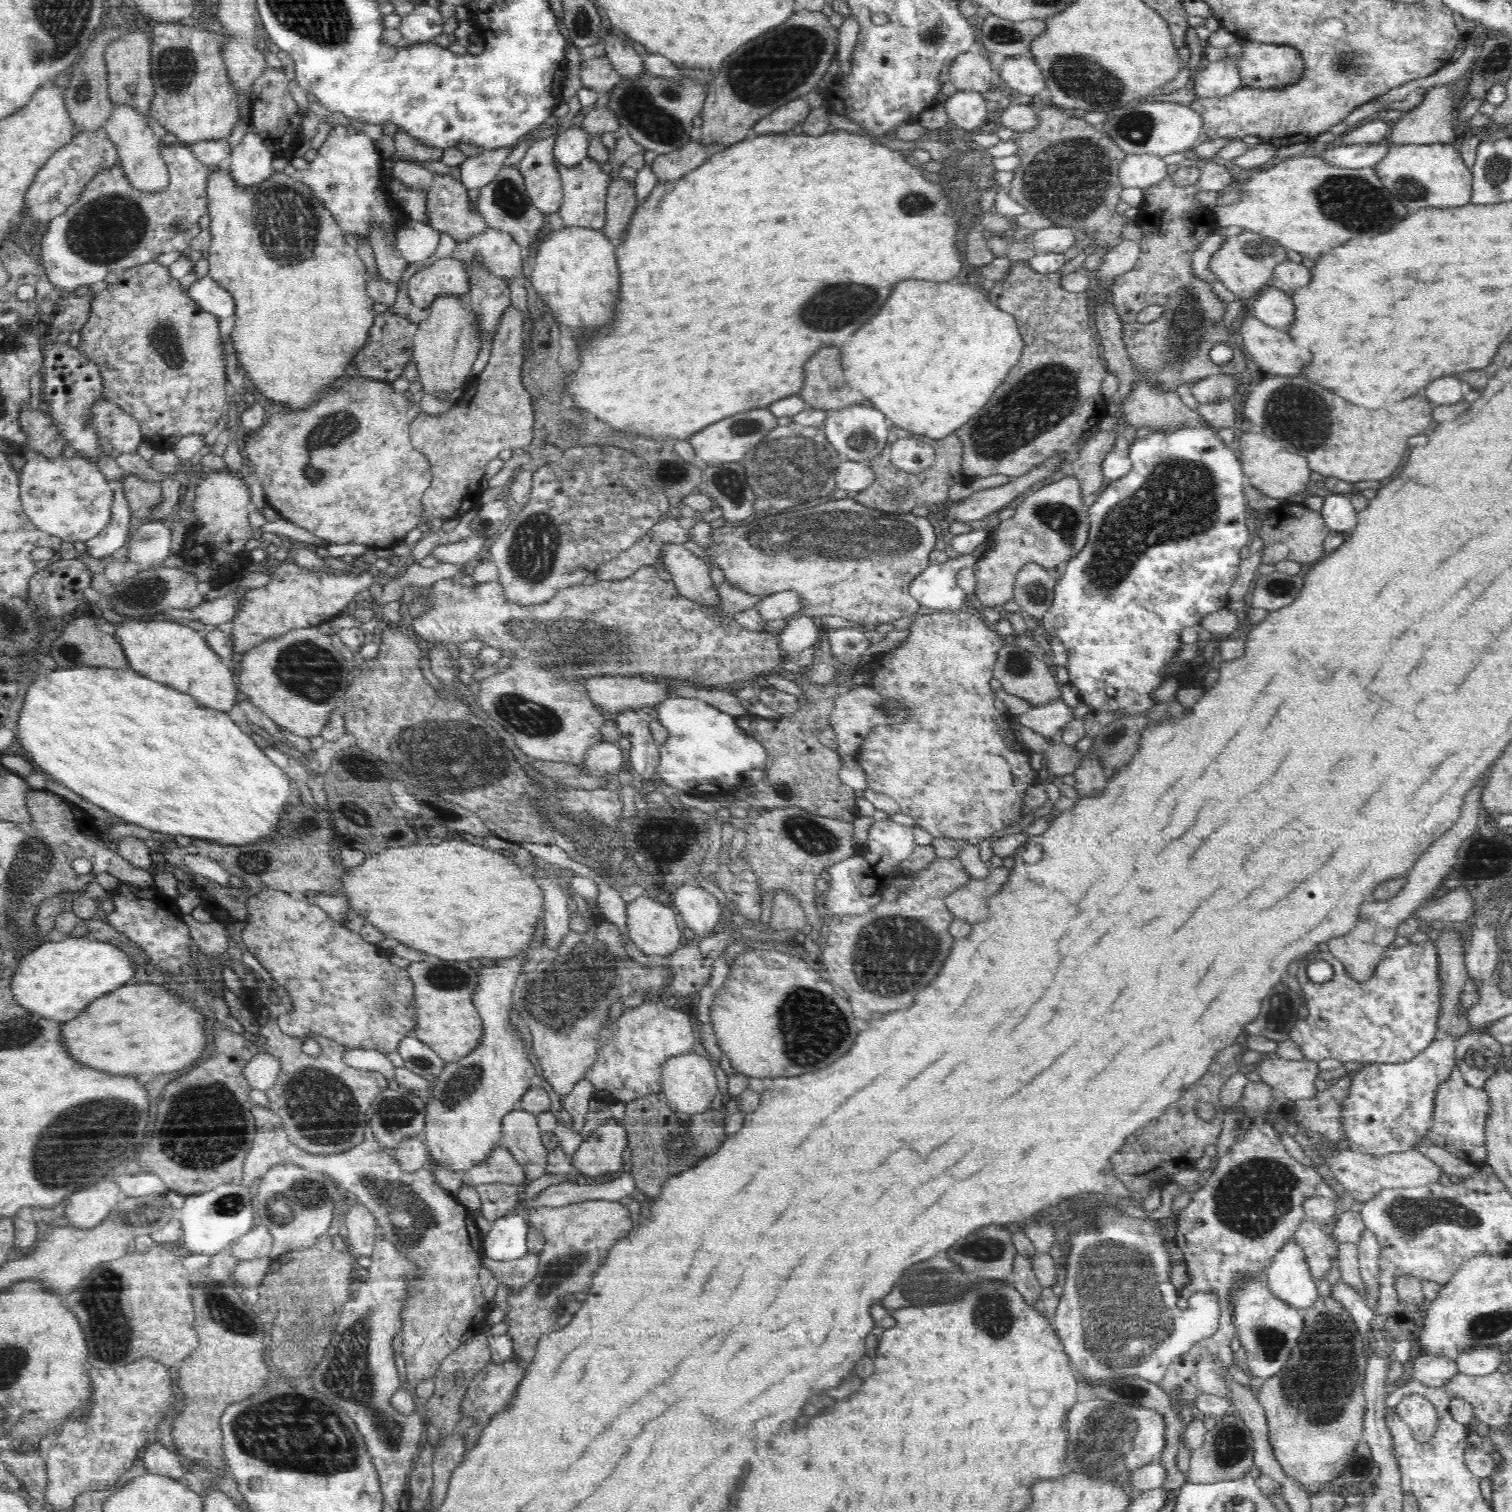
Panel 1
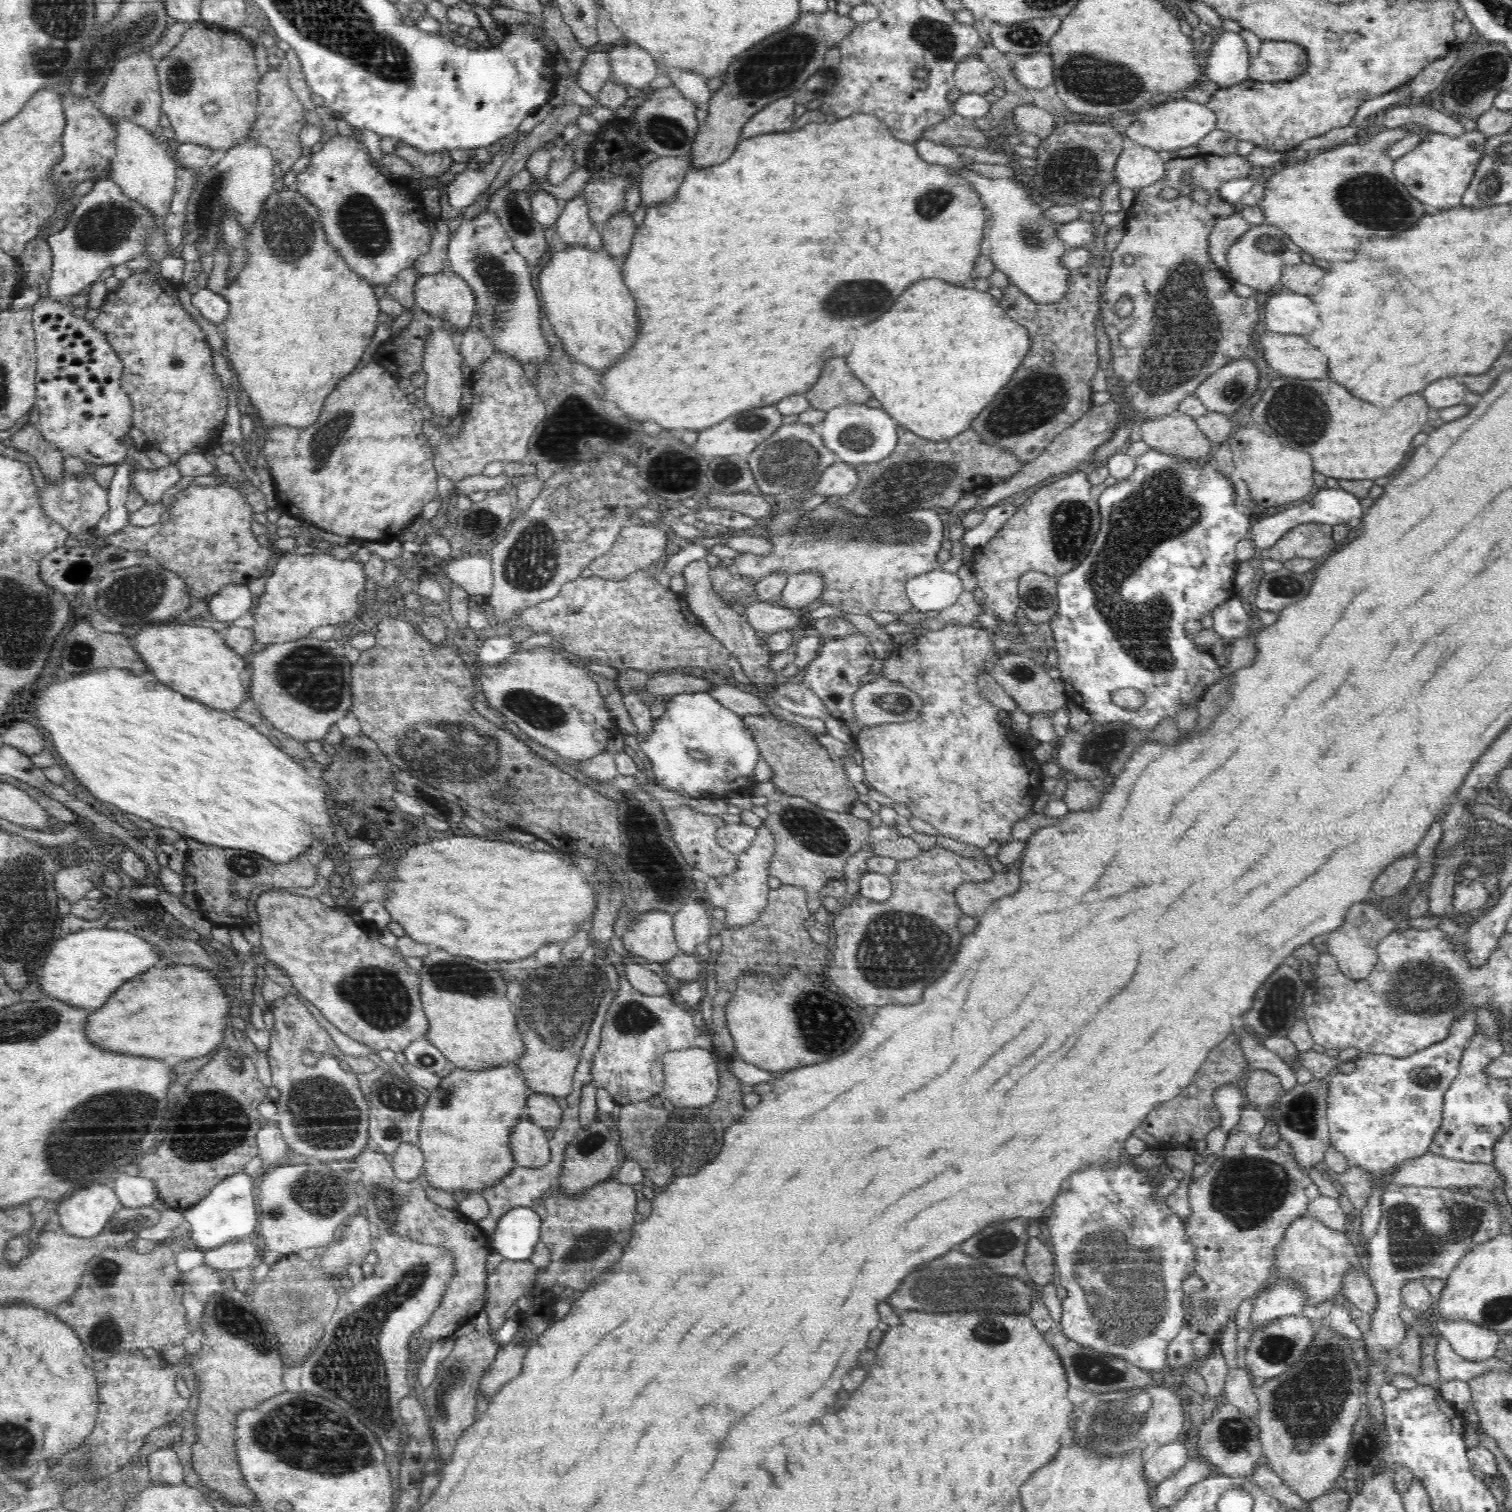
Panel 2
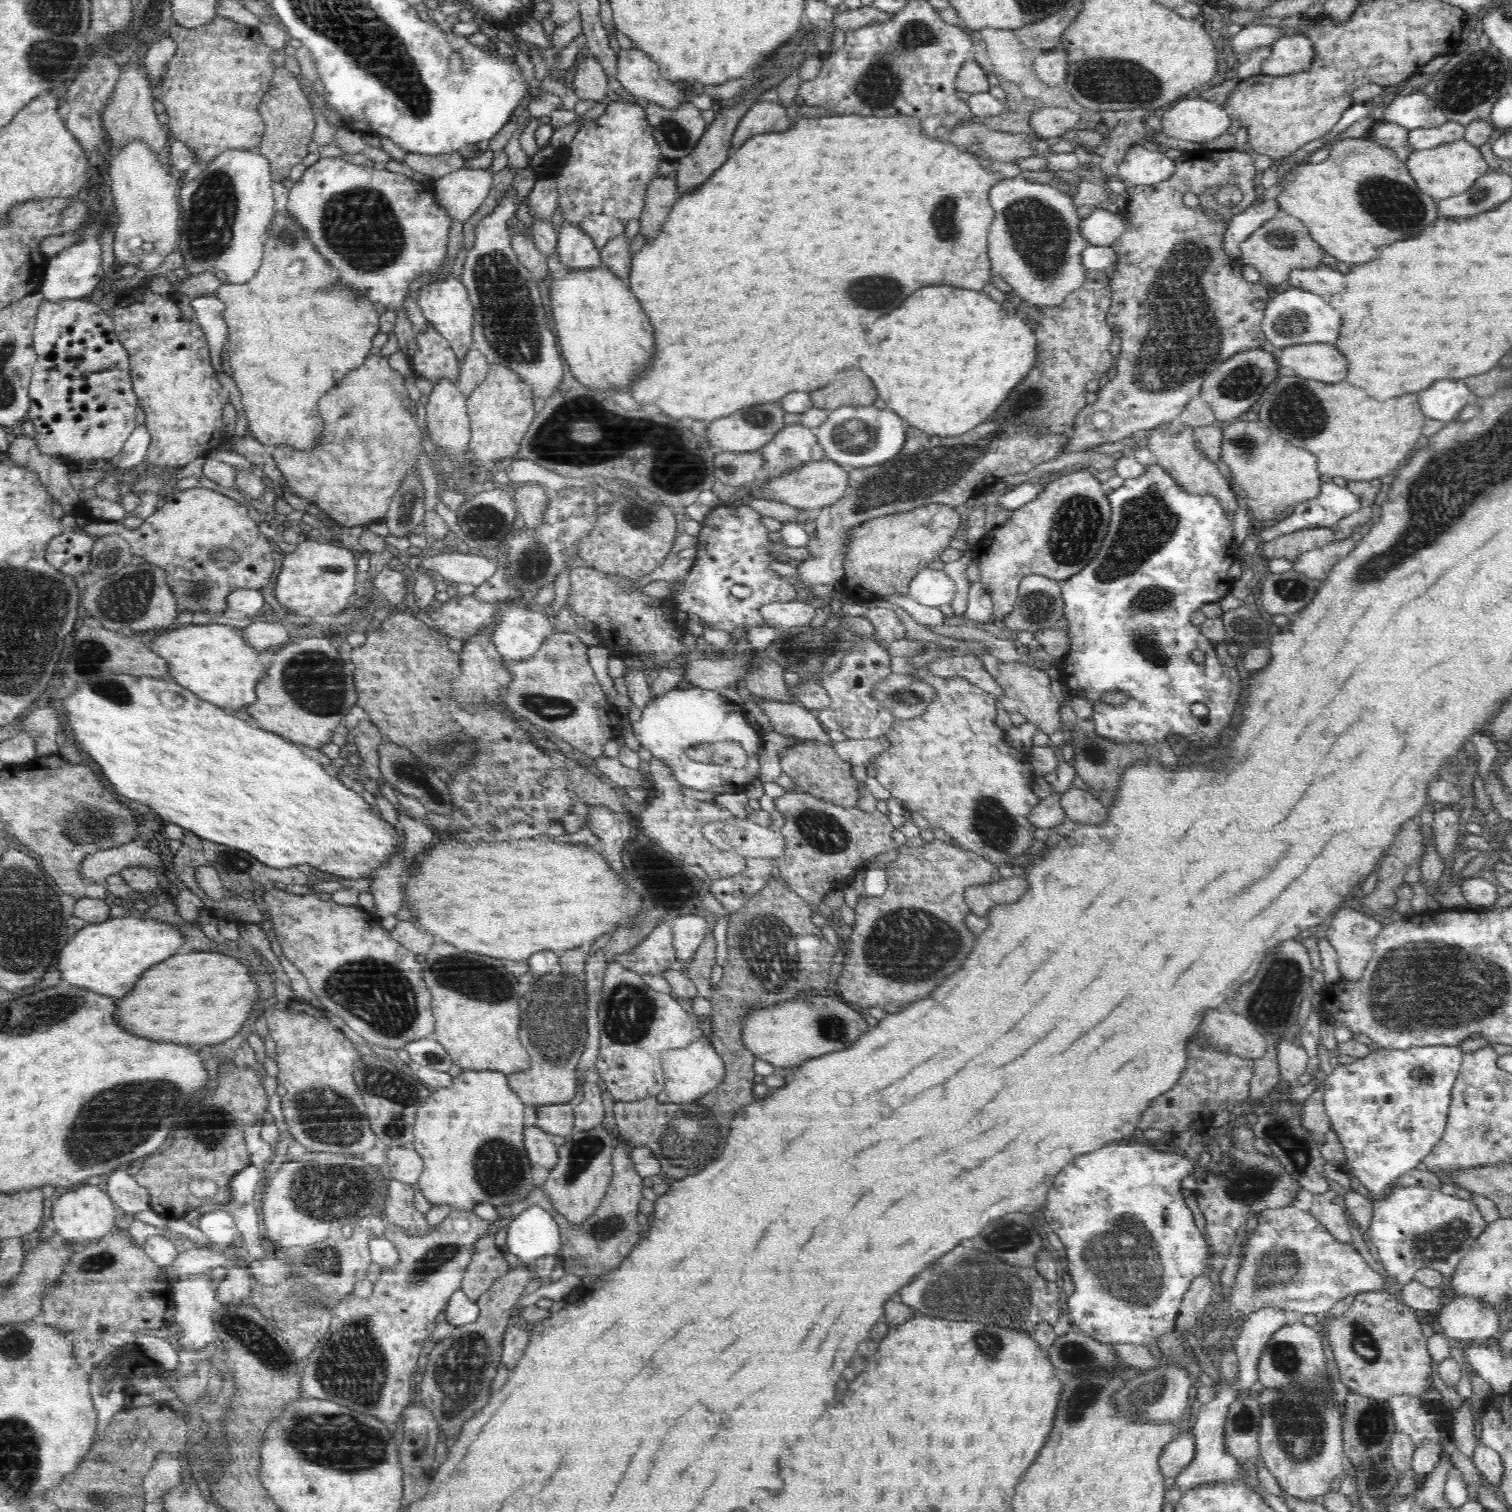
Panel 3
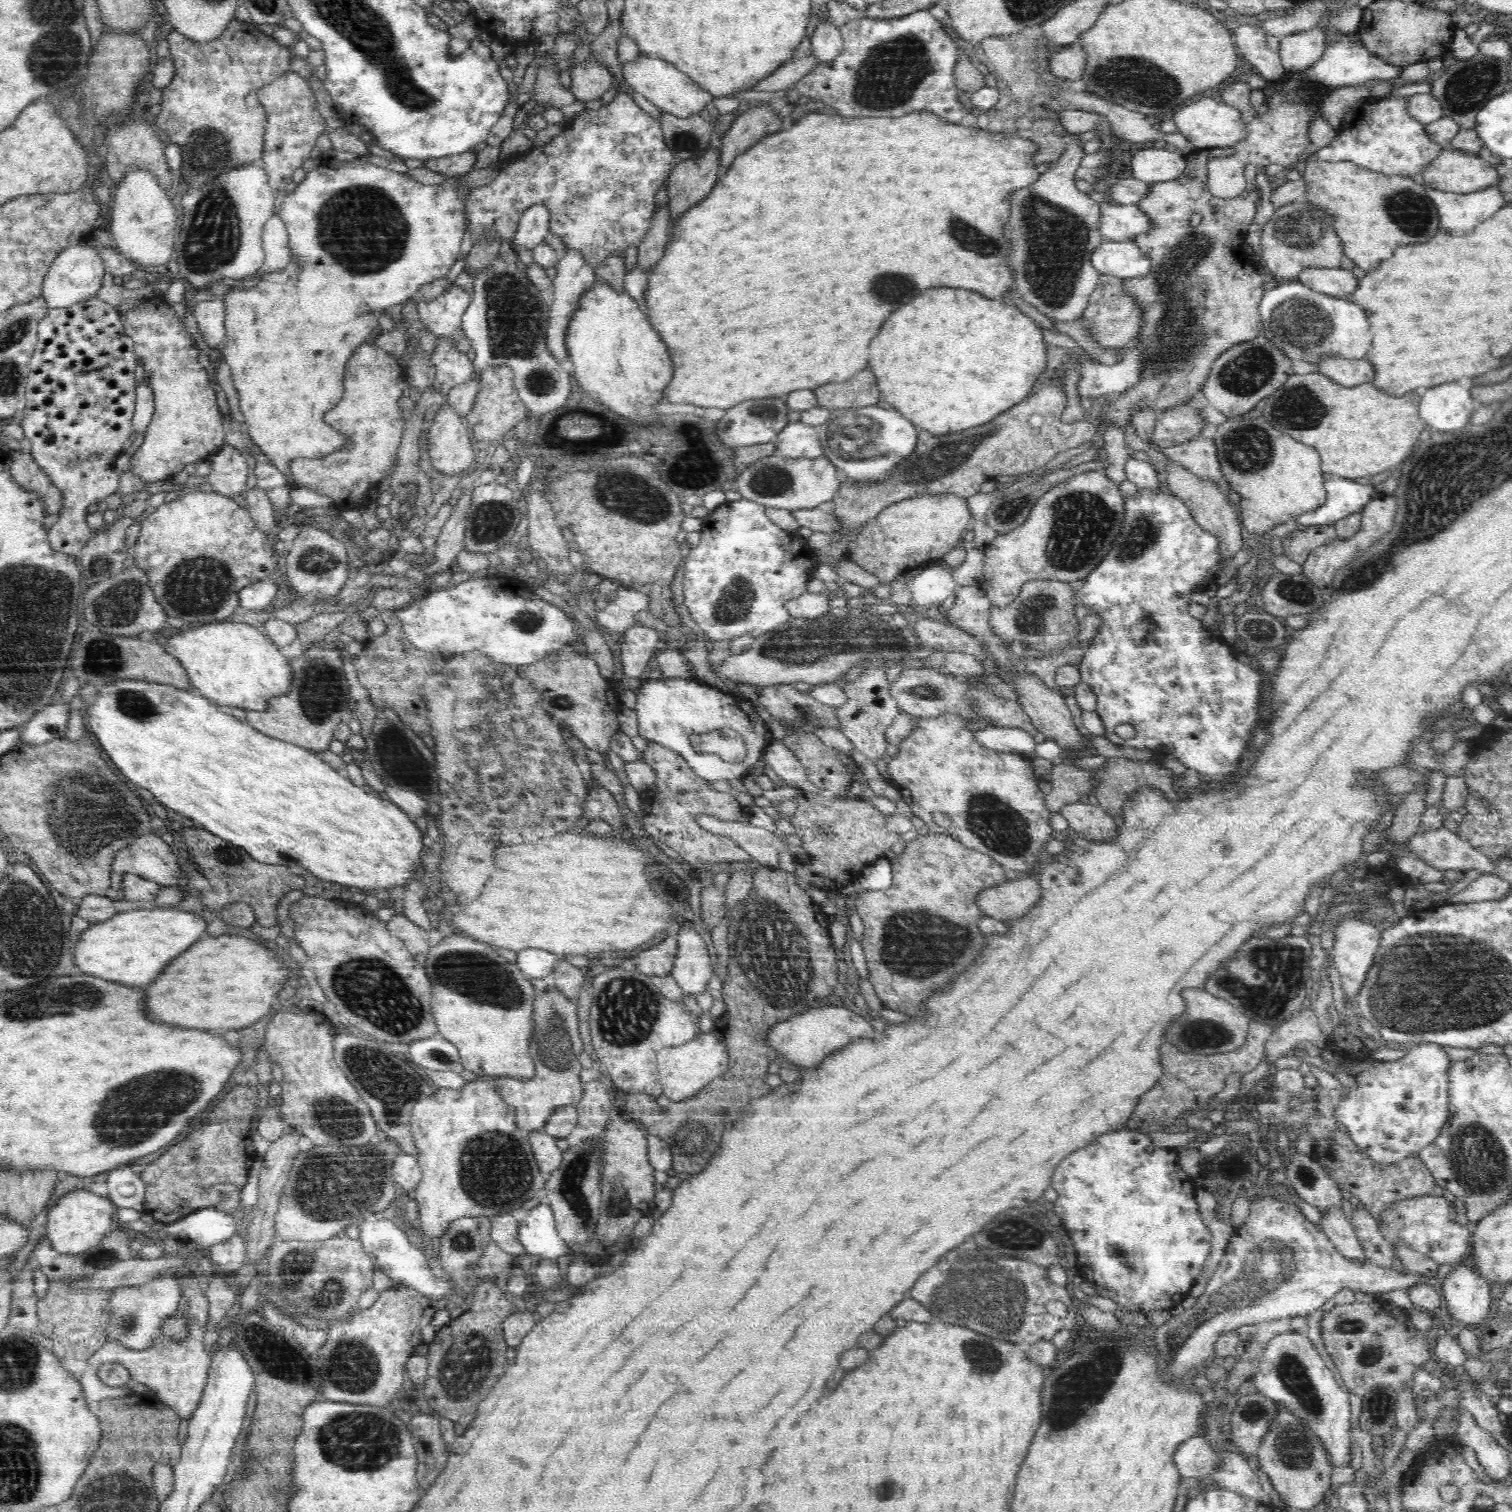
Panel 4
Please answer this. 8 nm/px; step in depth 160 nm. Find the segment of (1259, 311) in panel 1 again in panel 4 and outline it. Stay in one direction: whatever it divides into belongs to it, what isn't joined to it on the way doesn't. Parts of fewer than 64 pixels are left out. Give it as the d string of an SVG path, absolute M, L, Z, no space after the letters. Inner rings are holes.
M1297 280L1278 284L1277 288L1263 296L1259 308L1265 336L1292 360L1304 360L1308 364L1318 366L1324 358L1336 358L1336 356L1342 356L1342 359L1364 358L1368 346L1372 344L1368 314L1360 306L1356 306L1344 298L1315 292Z

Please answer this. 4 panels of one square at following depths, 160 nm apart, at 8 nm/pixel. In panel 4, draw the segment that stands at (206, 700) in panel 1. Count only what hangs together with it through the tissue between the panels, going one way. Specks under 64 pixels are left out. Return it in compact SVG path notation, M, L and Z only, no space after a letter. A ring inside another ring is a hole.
M215 622L184 628L163 646L187 669L195 690L219 706L236 706L245 711L263 711L272 698L288 696L292 688L286 658L262 631L240 622Z

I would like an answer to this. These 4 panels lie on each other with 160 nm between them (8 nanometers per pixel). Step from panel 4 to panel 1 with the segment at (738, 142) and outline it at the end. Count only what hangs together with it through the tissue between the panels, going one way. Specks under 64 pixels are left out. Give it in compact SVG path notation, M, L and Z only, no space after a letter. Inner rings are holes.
M800 97L788 101L788 104L780 106L774 112L769 113L768 116L761 117L753 125L751 134L764 135L790 132L790 129L794 128L796 124L802 124L806 120L810 111L810 105L808 105L806 98Z

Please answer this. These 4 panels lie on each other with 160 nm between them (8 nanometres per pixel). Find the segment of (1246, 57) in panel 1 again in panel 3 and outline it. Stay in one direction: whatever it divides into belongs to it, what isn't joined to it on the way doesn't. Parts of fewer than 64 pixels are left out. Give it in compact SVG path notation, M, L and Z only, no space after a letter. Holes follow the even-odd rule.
M1304 32L1280 38L1271 49L1268 60L1261 64L1263 75L1284 76L1303 72L1310 68L1316 56L1314 41Z

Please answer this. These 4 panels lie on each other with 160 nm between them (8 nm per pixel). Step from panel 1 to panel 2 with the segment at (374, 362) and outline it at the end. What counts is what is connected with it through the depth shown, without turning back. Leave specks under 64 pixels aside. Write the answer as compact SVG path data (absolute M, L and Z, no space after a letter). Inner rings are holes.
M413 321L404 329L395 330L375 351L373 361L384 365L398 379L409 378L423 368L426 340L431 329L424 322Z

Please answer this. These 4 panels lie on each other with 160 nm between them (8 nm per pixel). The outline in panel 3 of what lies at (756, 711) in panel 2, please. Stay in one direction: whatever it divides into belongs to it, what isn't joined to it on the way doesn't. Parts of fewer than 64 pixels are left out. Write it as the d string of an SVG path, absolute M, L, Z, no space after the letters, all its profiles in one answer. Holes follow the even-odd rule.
M744 694L746 699L753 700L768 718L772 731L781 736L790 737L794 741L808 740L820 744L834 744L829 737L829 732L818 718L819 711L808 710L794 703L769 702Z

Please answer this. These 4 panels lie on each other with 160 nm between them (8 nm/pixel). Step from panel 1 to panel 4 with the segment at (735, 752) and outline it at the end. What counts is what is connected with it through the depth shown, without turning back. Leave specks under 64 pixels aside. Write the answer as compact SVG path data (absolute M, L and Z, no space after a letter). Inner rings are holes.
M653 675L644 681L640 692L636 694L635 712L640 737L680 753L692 770L706 781L742 780L750 776L754 764L761 760L761 754L772 740L754 703L743 699L737 693L724 693L704 686L694 678L663 678ZM725 727L732 728L744 740L747 758L740 766L730 766L726 762L722 762L722 766L712 766L714 762L720 764L720 760L716 756L707 756L707 753L696 753L695 746L692 745L691 737L694 734L712 733Z

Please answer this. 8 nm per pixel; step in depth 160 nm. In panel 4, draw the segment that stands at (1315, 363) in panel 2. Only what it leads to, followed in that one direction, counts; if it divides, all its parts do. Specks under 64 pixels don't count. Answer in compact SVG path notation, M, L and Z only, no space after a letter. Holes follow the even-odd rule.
M1324 358L1318 365L1318 372L1344 387L1372 383L1376 376L1376 372L1368 360Z

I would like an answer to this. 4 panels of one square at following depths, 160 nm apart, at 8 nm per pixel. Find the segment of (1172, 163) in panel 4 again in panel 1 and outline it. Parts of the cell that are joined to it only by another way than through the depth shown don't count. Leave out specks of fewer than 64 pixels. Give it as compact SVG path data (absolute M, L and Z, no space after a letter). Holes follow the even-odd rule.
M1128 154L1120 164L1118 176L1123 188L1148 188L1167 173L1167 165L1161 156L1154 154Z

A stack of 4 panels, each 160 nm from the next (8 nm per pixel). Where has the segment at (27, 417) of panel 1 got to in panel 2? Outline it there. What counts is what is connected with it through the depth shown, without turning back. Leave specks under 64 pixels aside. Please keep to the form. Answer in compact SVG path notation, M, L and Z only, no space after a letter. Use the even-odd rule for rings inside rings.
M27 423L10 438L16 451L25 452L36 460L38 466L48 481L57 483L64 474L64 456L52 443L42 437L36 425Z

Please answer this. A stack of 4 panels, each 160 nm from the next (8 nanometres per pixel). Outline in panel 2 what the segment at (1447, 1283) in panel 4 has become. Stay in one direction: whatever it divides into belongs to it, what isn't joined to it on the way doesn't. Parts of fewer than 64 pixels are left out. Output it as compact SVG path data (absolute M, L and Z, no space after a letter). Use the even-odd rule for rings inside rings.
M1444 1320L1437 1322L1439 1334L1449 1341L1452 1349L1464 1361L1484 1363L1492 1359L1503 1336L1495 1330L1478 1326L1467 1320Z

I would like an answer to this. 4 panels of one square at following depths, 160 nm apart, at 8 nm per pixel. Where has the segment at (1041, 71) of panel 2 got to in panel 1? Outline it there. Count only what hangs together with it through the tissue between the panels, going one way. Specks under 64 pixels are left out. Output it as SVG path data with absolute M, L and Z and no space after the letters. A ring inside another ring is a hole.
M1029 54L1006 58L998 71L1002 84L1017 90L1021 96L1037 96L1045 87L1044 77L1042 76L1040 67Z

